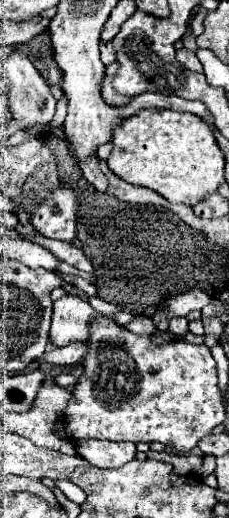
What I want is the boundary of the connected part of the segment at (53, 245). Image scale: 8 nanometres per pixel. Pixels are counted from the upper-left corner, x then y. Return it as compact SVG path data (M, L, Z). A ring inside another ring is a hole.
M19 234L19 238L41 244L41 246L47 248L49 252L53 252L59 260L63 260L63 262L75 266L77 270L83 270L83 272L89 272L89 274L93 272L93 266L91 266L91 262L89 262L89 258L85 258L83 250L75 248L73 244L67 244L67 242L61 242L61 240L51 240L51 238L45 238L45 236L41 236L41 234L25 234L25 236Z

